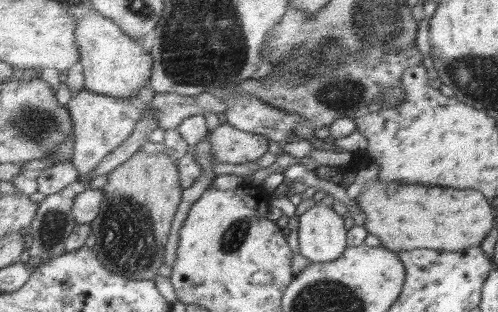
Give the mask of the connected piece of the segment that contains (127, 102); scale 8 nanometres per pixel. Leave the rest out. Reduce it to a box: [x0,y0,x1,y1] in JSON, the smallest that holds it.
[66,84,155,181]

